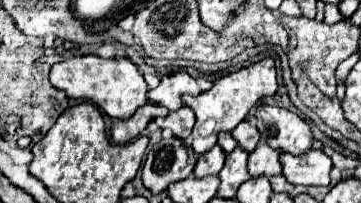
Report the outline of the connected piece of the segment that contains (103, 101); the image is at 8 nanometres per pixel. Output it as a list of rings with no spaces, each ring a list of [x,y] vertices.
[[[97,55],[71,57],[51,67],[51,85],[65,91],[69,99],[91,101],[111,119],[129,119],[147,101],[147,83],[129,59],[101,59]]]

